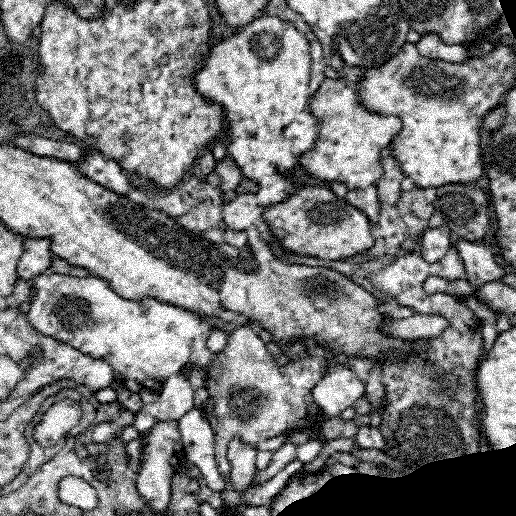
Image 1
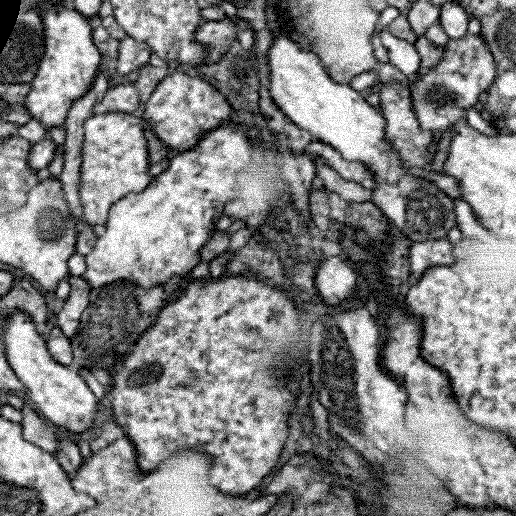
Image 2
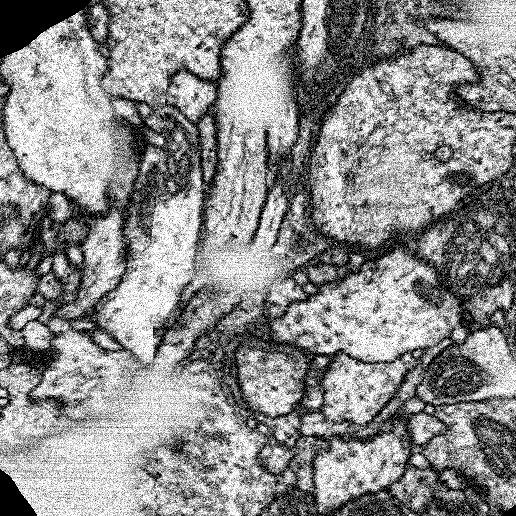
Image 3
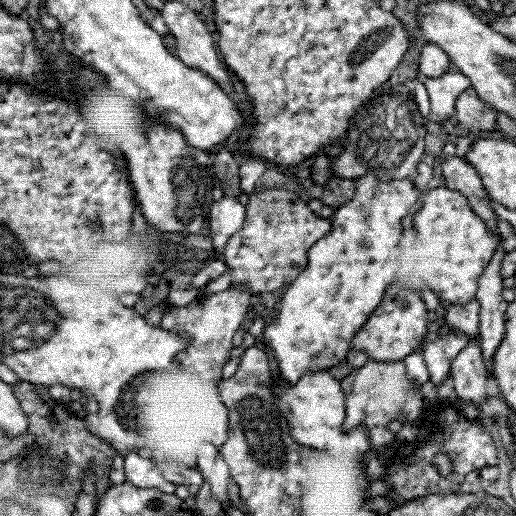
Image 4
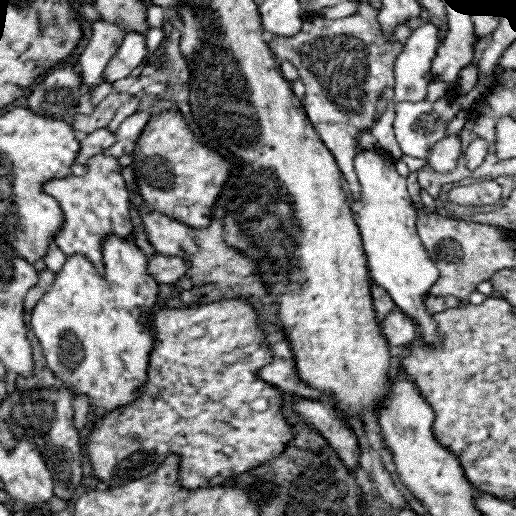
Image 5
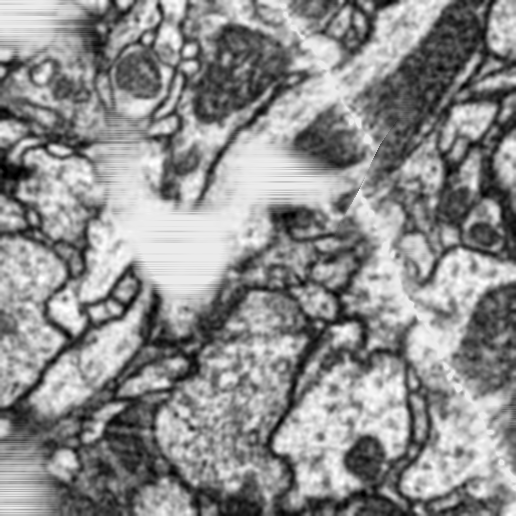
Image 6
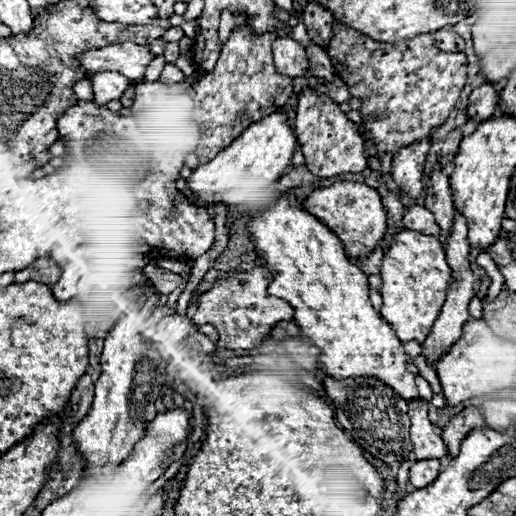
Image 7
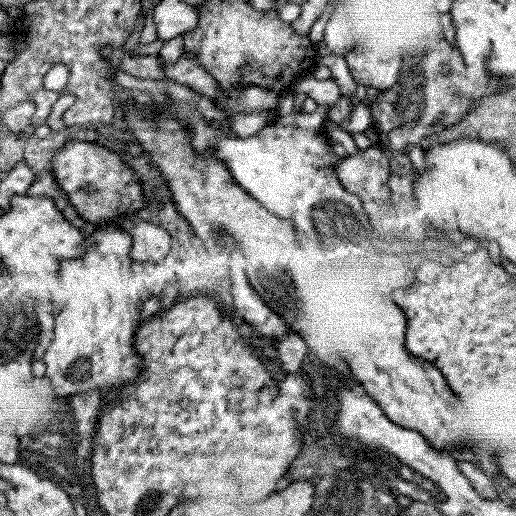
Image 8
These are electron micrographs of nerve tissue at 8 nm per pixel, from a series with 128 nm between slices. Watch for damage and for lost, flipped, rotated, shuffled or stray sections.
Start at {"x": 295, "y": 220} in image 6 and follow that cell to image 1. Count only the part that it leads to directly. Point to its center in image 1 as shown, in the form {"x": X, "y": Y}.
{"x": 312, "y": 221}

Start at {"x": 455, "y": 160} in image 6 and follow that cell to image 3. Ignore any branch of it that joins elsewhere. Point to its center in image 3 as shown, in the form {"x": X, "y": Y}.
{"x": 274, "y": 458}

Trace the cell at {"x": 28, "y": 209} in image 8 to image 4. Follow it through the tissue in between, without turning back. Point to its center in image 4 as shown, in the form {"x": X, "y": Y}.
{"x": 452, "y": 246}

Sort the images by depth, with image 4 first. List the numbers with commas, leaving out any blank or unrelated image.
4, 7, 2, 3, 8, 1, 5, 6

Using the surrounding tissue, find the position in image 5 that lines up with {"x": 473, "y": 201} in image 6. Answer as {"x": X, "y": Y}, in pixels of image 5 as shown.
{"x": 80, "y": 85}

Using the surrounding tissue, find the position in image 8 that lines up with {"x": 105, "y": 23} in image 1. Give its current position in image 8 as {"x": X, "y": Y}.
{"x": 192, "y": 481}

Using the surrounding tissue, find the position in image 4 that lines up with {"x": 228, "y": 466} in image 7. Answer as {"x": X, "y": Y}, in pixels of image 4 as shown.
{"x": 262, "y": 60}

